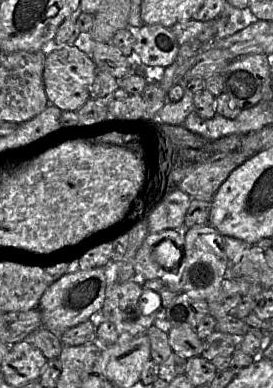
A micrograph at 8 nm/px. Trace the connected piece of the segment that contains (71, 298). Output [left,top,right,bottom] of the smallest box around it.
[38,267,108,336]

